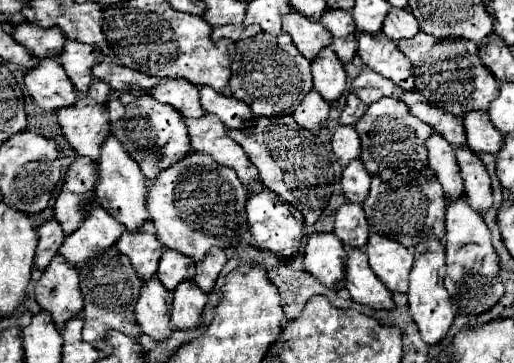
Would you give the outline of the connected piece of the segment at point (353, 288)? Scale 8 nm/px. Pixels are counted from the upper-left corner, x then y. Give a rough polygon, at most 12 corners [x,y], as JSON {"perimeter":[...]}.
{"perimeter":[[346,246],[346,288],[376,310],[394,306],[362,248]]}

